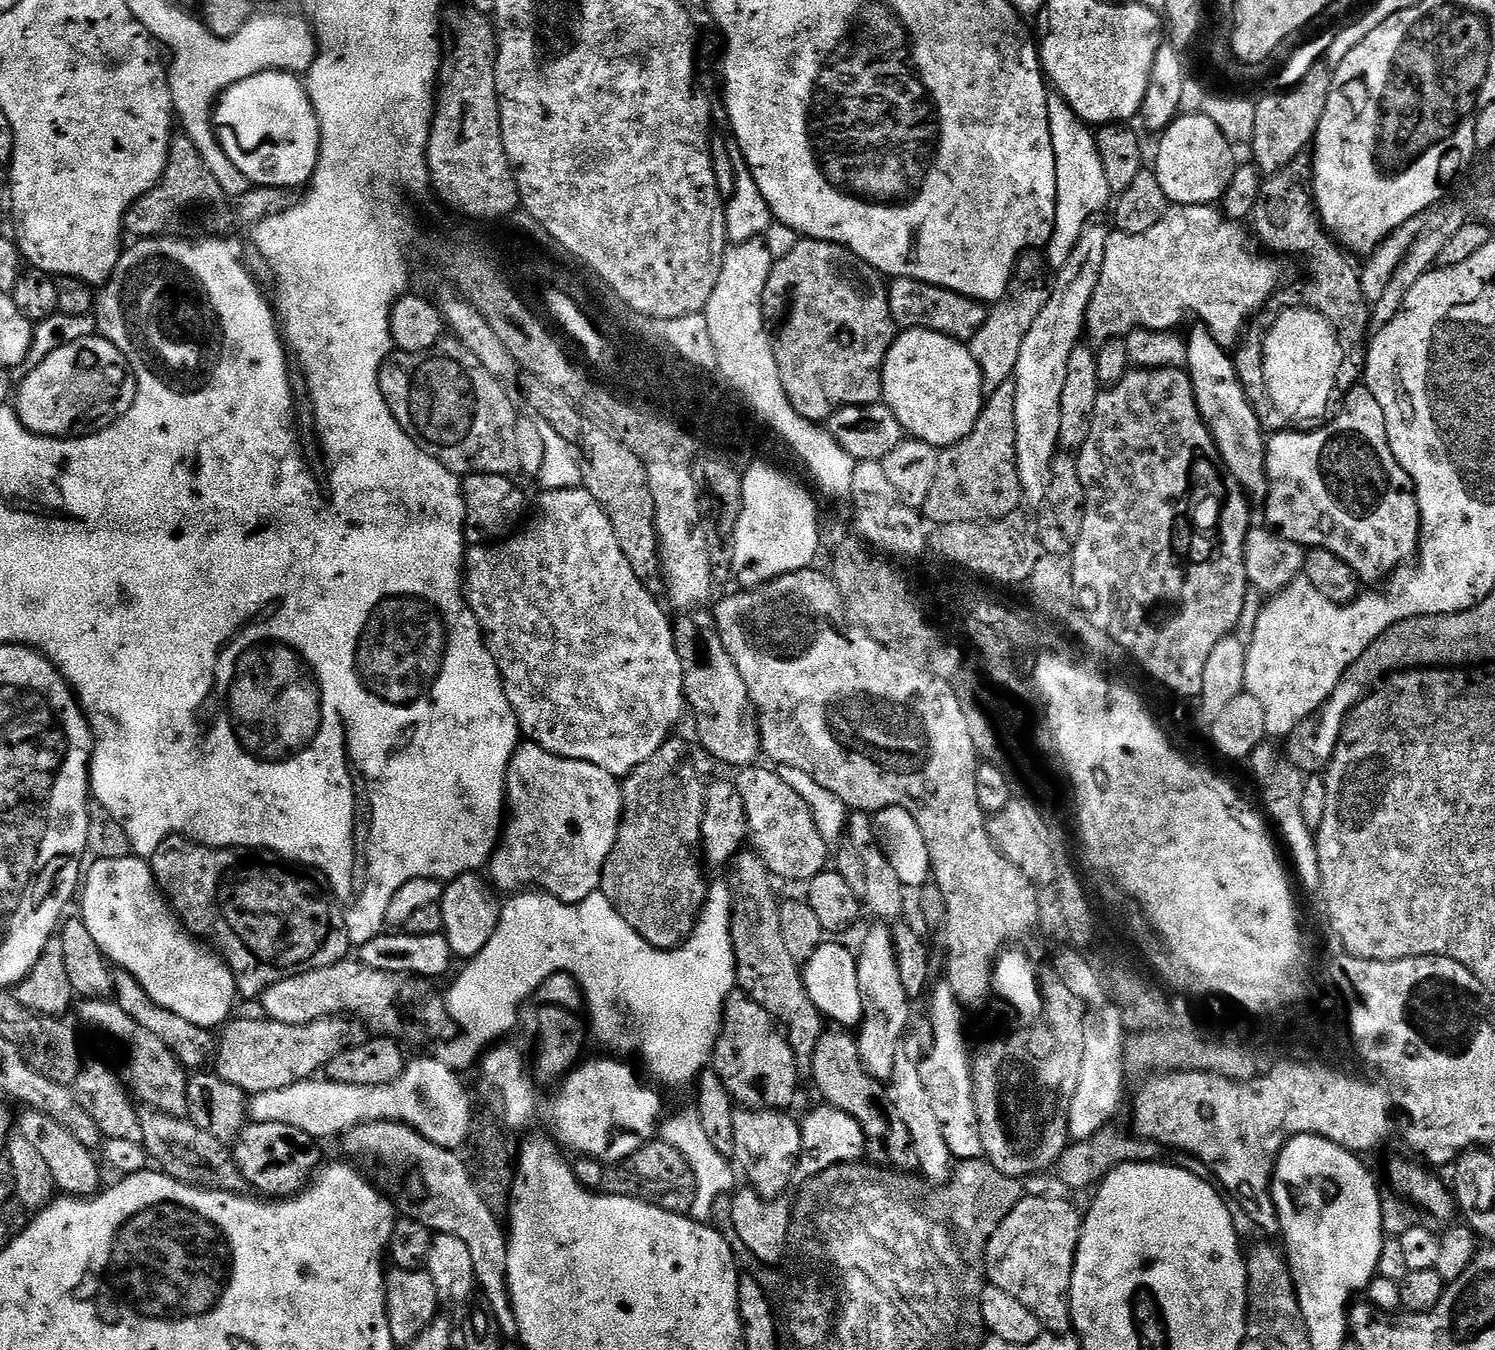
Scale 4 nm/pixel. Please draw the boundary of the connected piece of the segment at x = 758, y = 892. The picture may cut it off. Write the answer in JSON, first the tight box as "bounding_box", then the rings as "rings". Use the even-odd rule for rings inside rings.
{"bounding_box":[730,850,826,1073],"rings":[[[745,850],[732,861],[730,873],[734,885],[732,898],[732,945],[736,955],[736,982],[766,1014],[776,1019],[796,1055],[796,1067],[801,1073],[812,1071],[812,1059],[818,1038],[826,1030],[825,1017],[814,1006],[804,983],[802,965],[797,962],[782,934],[781,897],[776,897],[772,871],[757,852]],[[736,883],[736,884],[735,884]]]}

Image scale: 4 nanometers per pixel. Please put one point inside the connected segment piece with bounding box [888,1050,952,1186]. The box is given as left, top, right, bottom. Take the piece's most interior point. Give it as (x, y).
(934, 1160)

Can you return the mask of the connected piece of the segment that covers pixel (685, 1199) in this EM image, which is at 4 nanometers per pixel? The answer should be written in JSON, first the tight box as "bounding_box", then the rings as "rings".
{"bounding_box":[603,1139,696,1213],"rings":[[[653,1139],[621,1164],[605,1167],[606,1182],[603,1191],[609,1196],[629,1196],[635,1200],[644,1200],[647,1204],[658,1206],[667,1212],[691,1213],[696,1201],[696,1179],[690,1168],[690,1162],[673,1148],[666,1147],[663,1140]]]}

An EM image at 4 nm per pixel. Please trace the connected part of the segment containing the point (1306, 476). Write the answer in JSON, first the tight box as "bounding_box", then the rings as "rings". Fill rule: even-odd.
{"bounding_box":[1262,386,1420,586],"rings":[[[1353,386],[1345,400],[1348,401],[1344,409],[1320,426],[1325,428],[1289,430],[1267,437],[1264,470],[1268,473],[1268,495],[1262,507],[1268,519],[1267,527],[1277,536],[1305,550],[1325,548],[1330,554],[1338,554],[1338,558],[1358,574],[1361,582],[1376,586],[1379,580],[1387,581],[1393,572],[1417,555],[1420,546],[1418,498],[1410,474],[1402,470],[1398,458],[1394,458],[1394,450],[1390,450],[1386,414],[1382,414],[1378,398],[1366,387]]]}

